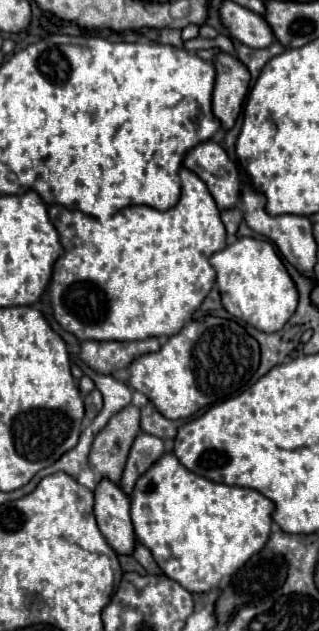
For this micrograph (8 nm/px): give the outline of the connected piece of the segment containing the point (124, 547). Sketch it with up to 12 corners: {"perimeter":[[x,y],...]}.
{"perimeter":[[109,478],[95,488],[95,518],[117,554],[133,552],[129,496]]}

